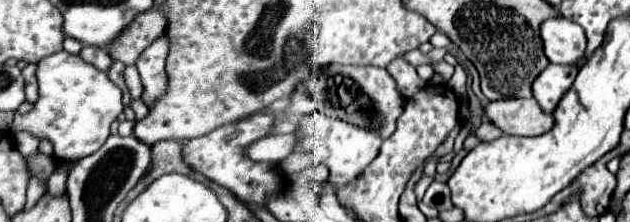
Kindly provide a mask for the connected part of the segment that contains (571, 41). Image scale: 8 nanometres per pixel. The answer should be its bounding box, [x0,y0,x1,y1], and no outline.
[540,16,586,64]

